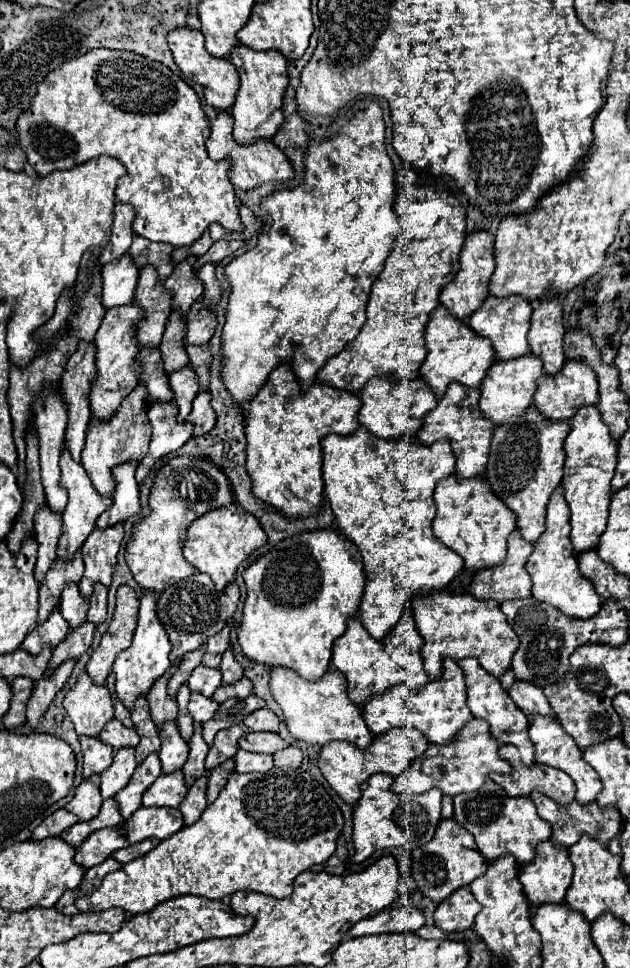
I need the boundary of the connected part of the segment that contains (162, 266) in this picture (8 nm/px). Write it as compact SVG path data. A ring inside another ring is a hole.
M136 236L128 254L132 256L134 264L142 270L146 268L148 264L152 264L158 272L158 278L160 282L164 282L168 278L168 274L172 274L172 260L170 260L170 252L172 252L172 246L168 244L160 244L160 242L148 242L146 238L140 238Z

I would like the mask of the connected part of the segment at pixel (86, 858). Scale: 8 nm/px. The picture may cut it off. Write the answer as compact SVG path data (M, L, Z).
M104 828L94 832L86 838L86 842L76 850L74 862L82 868L90 868L96 864L102 864L108 856L112 856L116 850L126 848L128 844L124 838L120 838L120 828Z

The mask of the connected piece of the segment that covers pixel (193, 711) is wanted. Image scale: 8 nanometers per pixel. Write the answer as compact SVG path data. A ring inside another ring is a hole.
M192 694L188 710L196 722L206 722L214 716L214 712L218 710L218 704L212 698L206 698L202 694Z

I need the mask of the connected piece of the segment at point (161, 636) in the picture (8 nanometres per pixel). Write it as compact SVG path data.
M150 592L140 600L138 628L134 632L132 646L128 650L124 650L122 654L118 654L114 668L112 668L112 672L116 674L116 694L128 710L134 710L136 700L140 696L146 696L150 692L150 688L154 686L156 678L160 678L170 668L170 660L168 660L170 650L172 650L172 646L168 642L168 636L166 636L164 628L160 626L160 620L156 618L156 594Z

